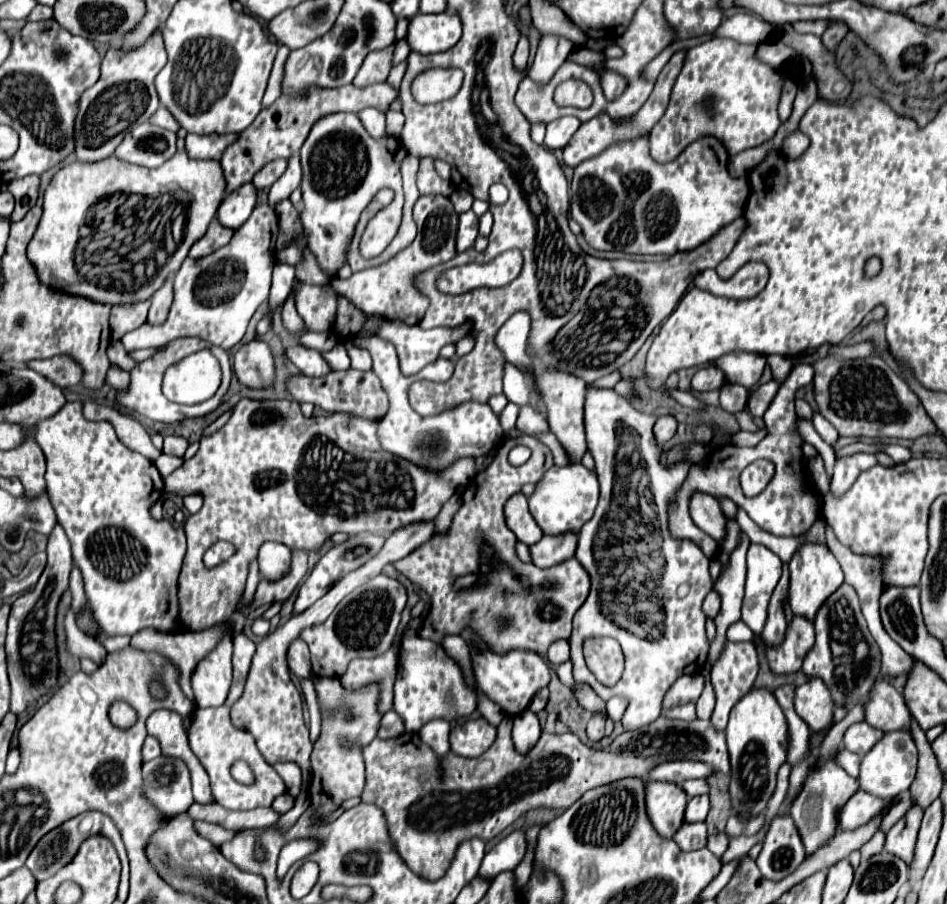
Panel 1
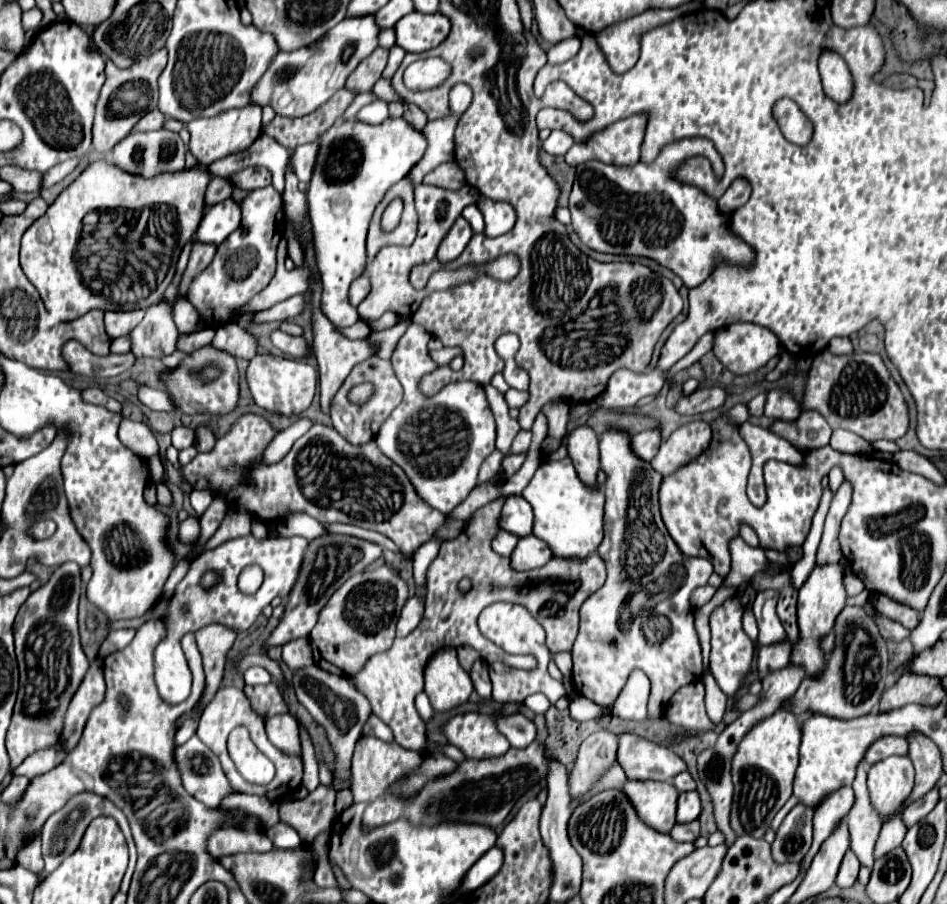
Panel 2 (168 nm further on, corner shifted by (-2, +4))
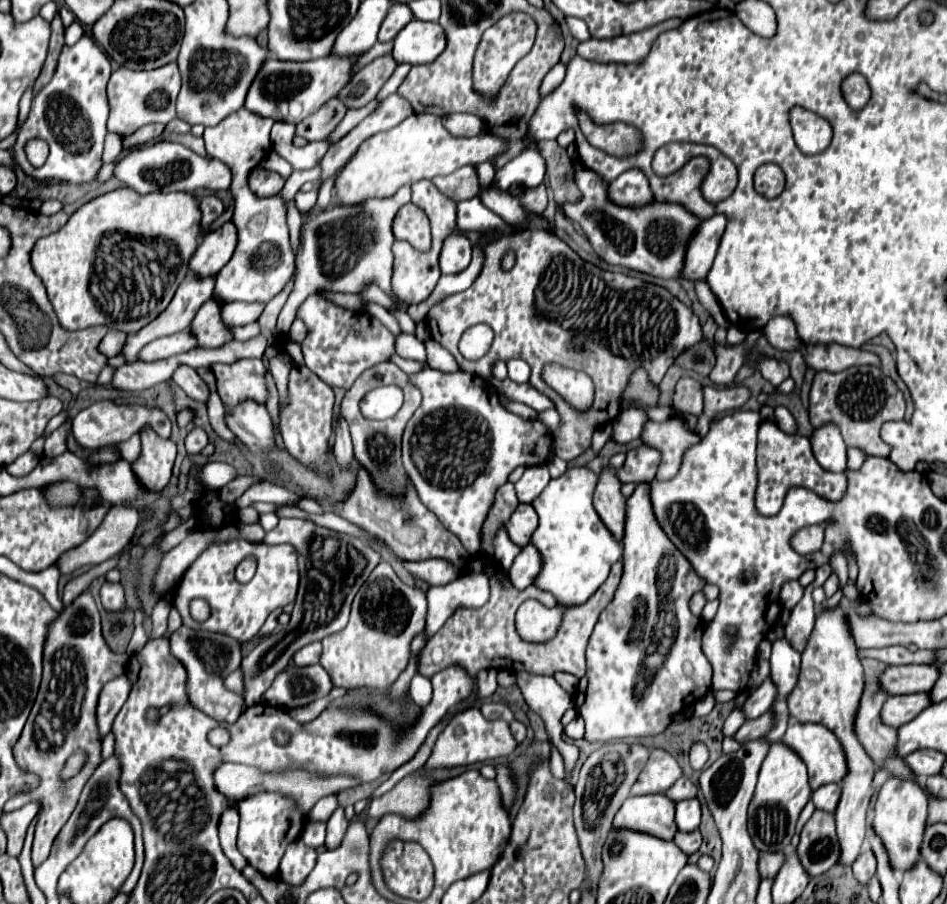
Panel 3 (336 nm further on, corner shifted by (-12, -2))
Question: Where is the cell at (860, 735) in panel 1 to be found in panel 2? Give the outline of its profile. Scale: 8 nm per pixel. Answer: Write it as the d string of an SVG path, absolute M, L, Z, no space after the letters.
M887 735L887 737L881 737L879 741L873 741L873 745L867 749L863 761L867 765L873 765L873 763L877 763L883 757L889 757L889 755L907 755L907 741L905 741L905 737Z

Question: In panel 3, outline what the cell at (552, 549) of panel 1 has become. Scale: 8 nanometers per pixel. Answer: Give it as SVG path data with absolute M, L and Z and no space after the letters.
M529 543L527 547L521 549L521 553L515 557L511 569L509 569L509 579L513 587L525 589L533 585L535 575L541 571L541 555L539 551Z

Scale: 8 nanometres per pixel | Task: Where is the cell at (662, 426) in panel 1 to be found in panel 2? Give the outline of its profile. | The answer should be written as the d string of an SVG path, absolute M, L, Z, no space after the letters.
M655 427L655 429L647 429L647 431L641 431L637 433L633 439L631 439L631 447L635 449L635 453L639 457L643 457L645 461L651 461L657 453L661 445L661 429Z

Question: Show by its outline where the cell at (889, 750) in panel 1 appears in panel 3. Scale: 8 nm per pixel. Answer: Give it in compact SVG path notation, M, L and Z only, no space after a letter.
M889 777L881 787L877 803L873 807L873 831L881 837L881 843L889 855L889 865L897 873L905 873L921 859L921 839L927 821L927 797L915 781L901 781Z

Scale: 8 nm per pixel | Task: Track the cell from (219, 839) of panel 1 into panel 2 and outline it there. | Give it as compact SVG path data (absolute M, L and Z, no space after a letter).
M282 822L271 828L266 828L264 834L280 849L294 849L302 844L298 833Z

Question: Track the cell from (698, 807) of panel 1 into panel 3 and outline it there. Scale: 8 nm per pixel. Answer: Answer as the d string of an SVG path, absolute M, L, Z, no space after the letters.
M683 799L675 803L675 823L679 831L693 831L701 821L701 805L697 799Z

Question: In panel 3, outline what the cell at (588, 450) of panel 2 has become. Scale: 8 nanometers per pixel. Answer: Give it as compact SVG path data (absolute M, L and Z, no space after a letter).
M609 467L603 469L593 495L593 505L617 541L621 541L625 533L625 503L627 499L621 495L621 483L617 475Z

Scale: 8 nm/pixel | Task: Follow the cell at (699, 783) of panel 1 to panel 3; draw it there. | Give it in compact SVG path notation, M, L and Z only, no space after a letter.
M681 777L681 779L677 779L677 781L665 791L665 795L667 795L671 801L691 799L691 797L697 797L697 787L695 787L687 777Z

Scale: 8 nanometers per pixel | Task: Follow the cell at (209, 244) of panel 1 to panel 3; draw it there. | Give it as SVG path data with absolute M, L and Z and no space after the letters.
M189 273L187 279L179 285L179 289L177 289L173 301L169 303L169 307L167 307L155 321L151 321L147 327L143 327L143 329L137 331L137 333L127 335L127 341L125 341L123 349L121 349L121 355L125 357L125 363L135 363L135 361L139 361L139 351L141 351L141 347L145 347L147 343L151 343L151 341L155 341L155 339L159 339L159 337L173 335L173 333L179 333L179 331L189 329L189 325L191 325L195 313L199 311L199 307L201 307L207 299L211 299L213 287L215 287L215 277L199 279L199 277L195 277L193 273Z

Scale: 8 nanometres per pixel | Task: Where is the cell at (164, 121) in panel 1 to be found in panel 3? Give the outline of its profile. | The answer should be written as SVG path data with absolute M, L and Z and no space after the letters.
M153 123L153 125L145 125L145 127L141 127L137 133L133 133L133 135L129 135L129 137L125 137L123 139L123 149L131 149L133 145L141 145L141 143L149 143L149 141L153 141L155 137L159 137L161 133L163 133L163 125L159 125L159 123Z

